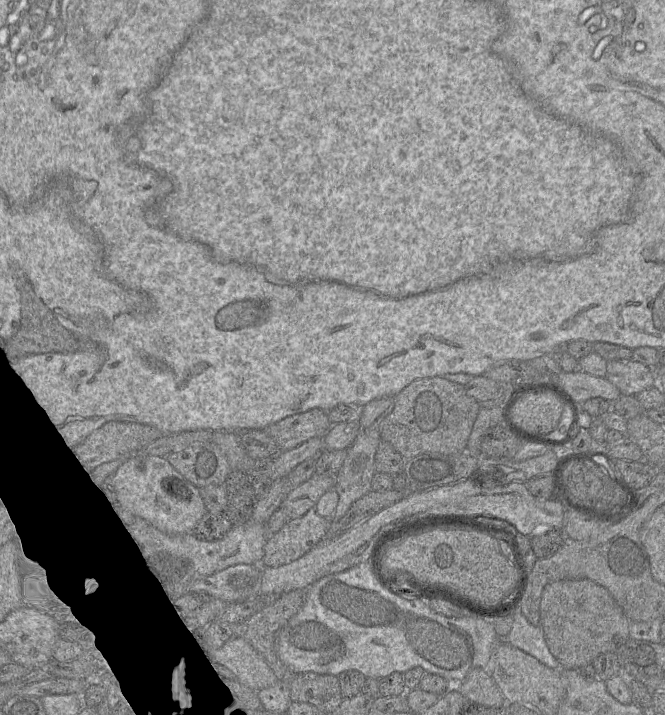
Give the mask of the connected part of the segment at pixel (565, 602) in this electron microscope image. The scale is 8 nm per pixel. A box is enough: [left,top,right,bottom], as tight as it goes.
[540,580,630,669]

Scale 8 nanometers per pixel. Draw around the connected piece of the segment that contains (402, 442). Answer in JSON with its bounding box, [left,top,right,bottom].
[380,377,480,459]

